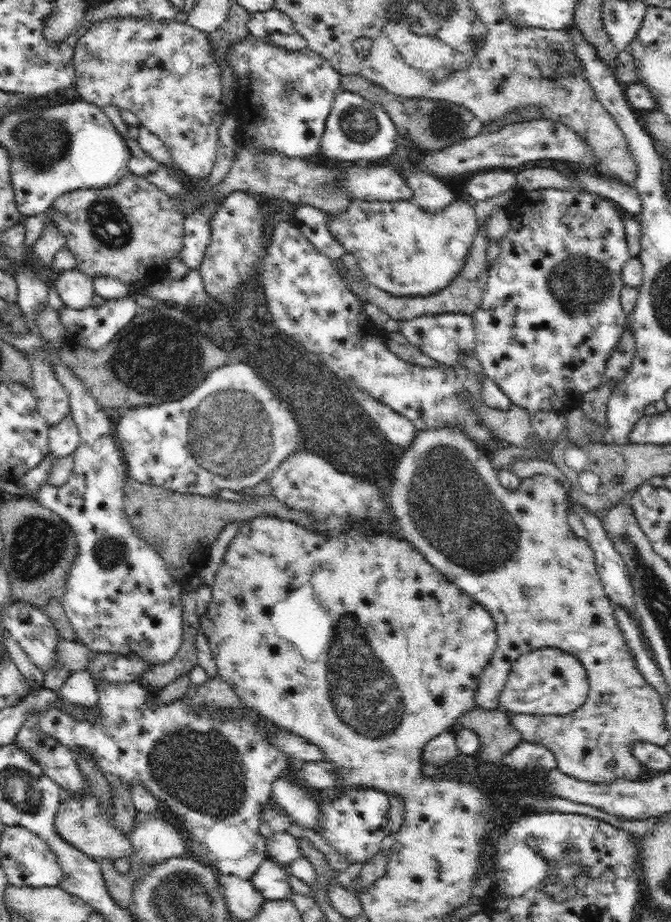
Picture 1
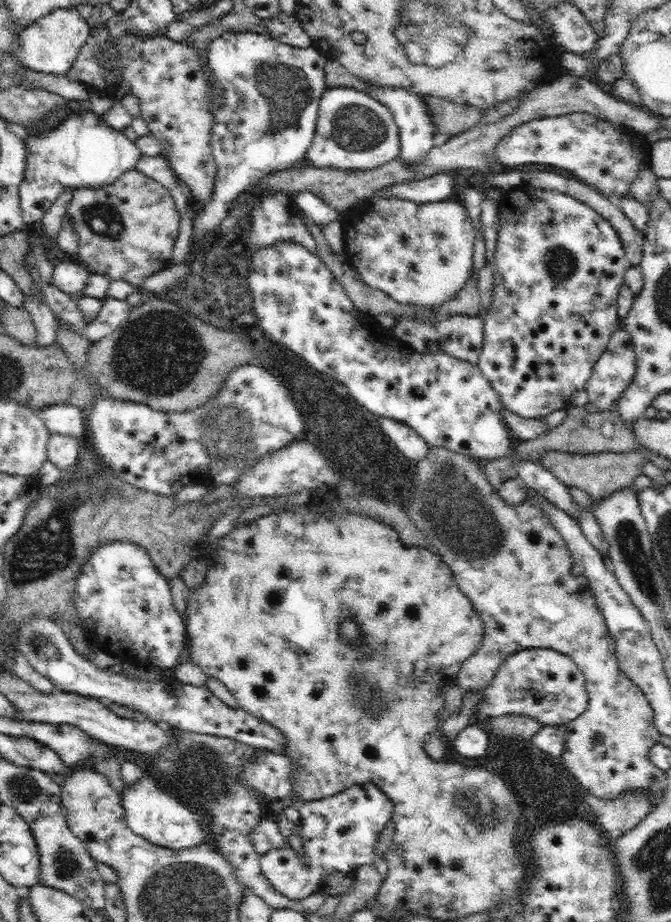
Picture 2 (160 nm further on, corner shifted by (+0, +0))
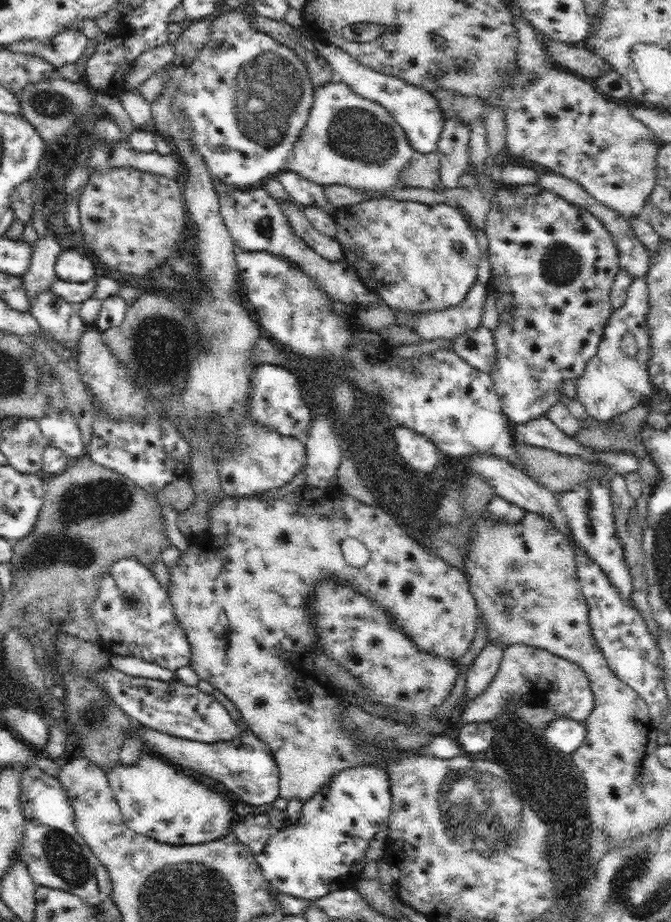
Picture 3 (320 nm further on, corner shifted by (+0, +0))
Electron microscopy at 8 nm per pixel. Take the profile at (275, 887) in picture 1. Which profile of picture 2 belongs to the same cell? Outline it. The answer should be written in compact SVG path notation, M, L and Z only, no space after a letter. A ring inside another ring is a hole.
M372 781L364 784L353 784L340 791L340 794L329 798L311 800L304 803L300 809L300 834L303 841L304 856L299 856L292 846L282 845L276 847L260 858L261 872L270 881L270 885L284 897L292 900L302 900L311 894L319 892L322 879L331 873L344 873L346 876L354 875L362 866L374 863L375 848L379 842L382 830L391 822L394 804Z

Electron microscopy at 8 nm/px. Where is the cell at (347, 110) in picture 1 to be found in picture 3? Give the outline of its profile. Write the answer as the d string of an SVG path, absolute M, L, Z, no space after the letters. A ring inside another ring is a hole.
M330 81L315 89L308 122L294 143L285 168L316 184L342 184L384 194L404 187L400 172L410 164L414 152L404 129L386 108L362 98L346 83Z

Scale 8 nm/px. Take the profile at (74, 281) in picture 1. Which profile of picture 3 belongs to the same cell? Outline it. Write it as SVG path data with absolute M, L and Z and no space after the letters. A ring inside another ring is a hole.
M66 249L58 255L55 271L58 278L66 282L84 283L96 277L91 256L74 249Z

